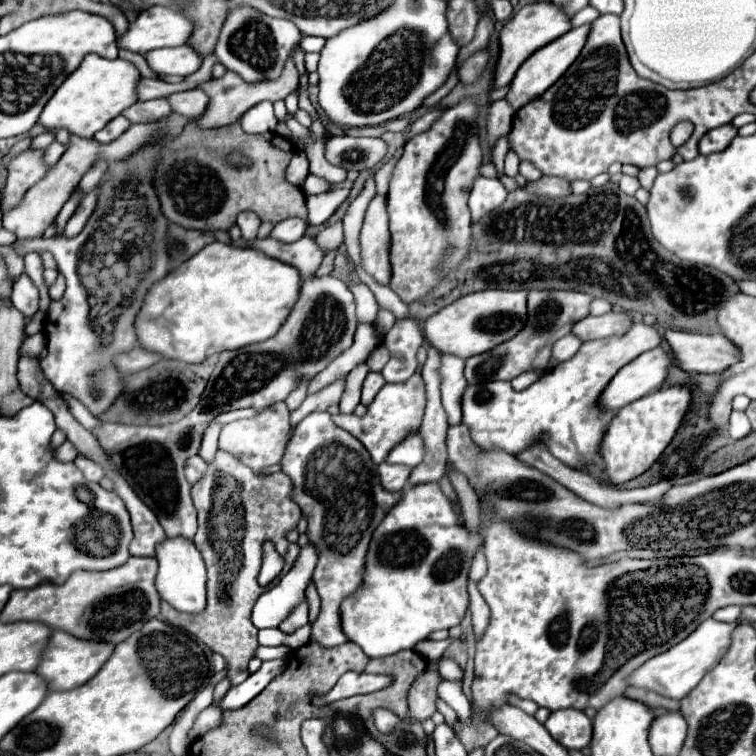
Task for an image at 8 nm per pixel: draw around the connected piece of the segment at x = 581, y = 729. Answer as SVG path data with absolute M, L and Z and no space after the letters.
M559 709L551 713L545 727L565 749L583 749L593 737L593 721L579 709Z

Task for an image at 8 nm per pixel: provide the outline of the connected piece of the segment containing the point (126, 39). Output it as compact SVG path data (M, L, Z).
M153 5L139 13L127 33L117 39L117 45L135 53L149 53L161 47L185 45L195 31L195 23L183 11Z

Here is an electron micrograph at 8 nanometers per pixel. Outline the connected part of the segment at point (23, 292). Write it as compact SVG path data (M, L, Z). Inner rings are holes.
M21 275L15 281L13 293L11 293L11 301L25 317L37 313L37 309L39 309L39 293L37 293L35 285L31 283L31 279L27 275Z

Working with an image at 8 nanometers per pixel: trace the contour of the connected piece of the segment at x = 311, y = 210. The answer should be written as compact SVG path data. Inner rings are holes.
M335 189L335 191L327 191L327 193L319 193L319 195L307 195L307 221L309 225L321 225L325 223L335 209L347 199L349 189Z

